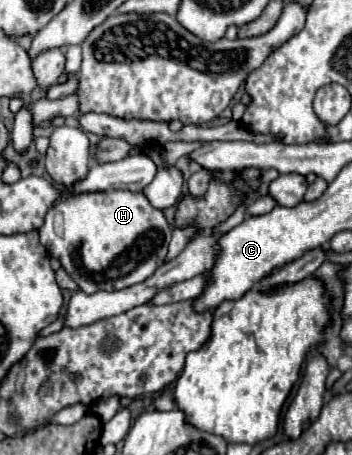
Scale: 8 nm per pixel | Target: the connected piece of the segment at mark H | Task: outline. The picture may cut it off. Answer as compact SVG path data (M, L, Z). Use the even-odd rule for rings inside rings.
M104 191L104 193L82 193L54 205L38 229L40 243L48 253L60 259L62 267L76 281L84 293L94 291L120 291L136 283L146 281L154 269L166 261L168 245L172 239L172 225L166 221L164 211L150 207L150 201L142 193L132 191Z

